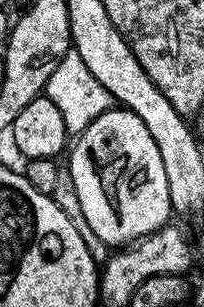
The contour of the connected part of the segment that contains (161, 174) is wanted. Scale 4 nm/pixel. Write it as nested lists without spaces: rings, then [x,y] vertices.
[[[112,110],[101,114],[84,132],[78,133],[79,140],[70,149],[71,177],[69,183],[81,202],[81,214],[89,222],[89,230],[101,238],[108,246],[127,246],[138,242],[145,236],[151,236],[168,223],[173,216],[169,196],[169,185],[165,178],[164,163],[157,143],[149,134],[145,124],[137,114],[128,110]]]

